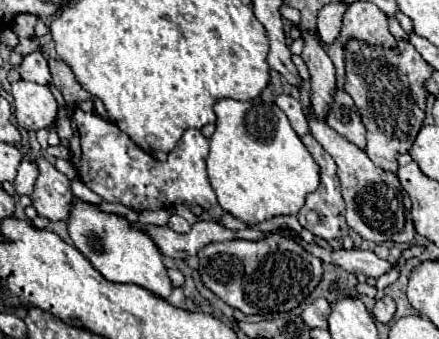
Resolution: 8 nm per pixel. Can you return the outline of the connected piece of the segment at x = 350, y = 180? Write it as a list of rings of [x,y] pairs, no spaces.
[[[312,106],[306,110],[310,134],[322,144],[322,148],[334,158],[338,166],[338,178],[342,186],[342,198],[346,202],[346,220],[352,230],[356,230],[364,240],[372,242],[412,242],[414,226],[410,218],[410,196],[400,186],[396,174],[376,168],[372,160],[366,156],[362,148],[340,136],[336,130],[328,126],[324,118],[320,118]]]

